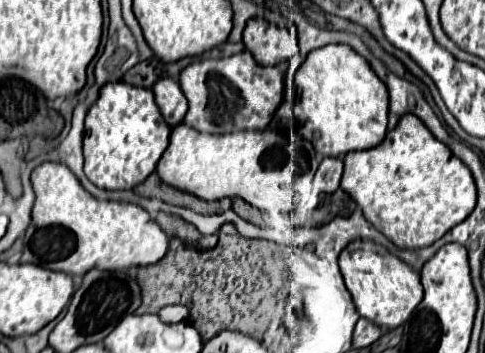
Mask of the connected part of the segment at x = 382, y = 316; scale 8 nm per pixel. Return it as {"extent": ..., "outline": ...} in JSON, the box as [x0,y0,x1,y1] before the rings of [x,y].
{"extent":[339,241,423,329],"outline":[[[351,241],[339,255],[339,267],[357,313],[379,327],[395,329],[403,325],[411,317],[413,309],[421,303],[423,289],[419,273],[401,259],[389,255],[387,249],[375,241]]]}

